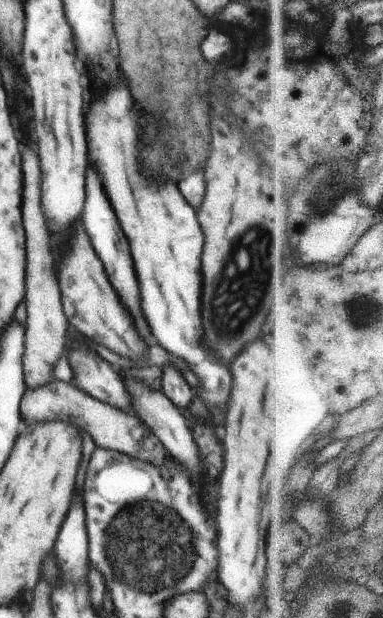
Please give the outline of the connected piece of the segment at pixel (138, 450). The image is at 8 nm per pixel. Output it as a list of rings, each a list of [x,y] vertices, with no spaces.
[[[51,382],[39,390],[27,390],[21,400],[21,414],[27,422],[43,422],[43,420],[67,422],[69,418],[73,426],[87,430],[97,446],[111,448],[156,465],[162,465],[168,456],[163,443],[151,434],[151,430],[147,430],[148,426],[143,426],[137,420],[137,416],[131,416],[129,412],[123,412],[111,404],[103,404],[69,382]]]

